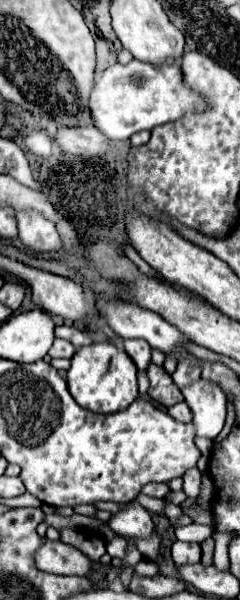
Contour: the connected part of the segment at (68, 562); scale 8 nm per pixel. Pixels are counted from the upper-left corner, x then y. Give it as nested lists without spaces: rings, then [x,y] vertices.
[[[45,540],[45,544],[37,550],[35,558],[39,570],[61,576],[75,576],[75,574],[85,576],[91,572],[91,564],[93,564],[81,550],[59,540],[57,542]]]

